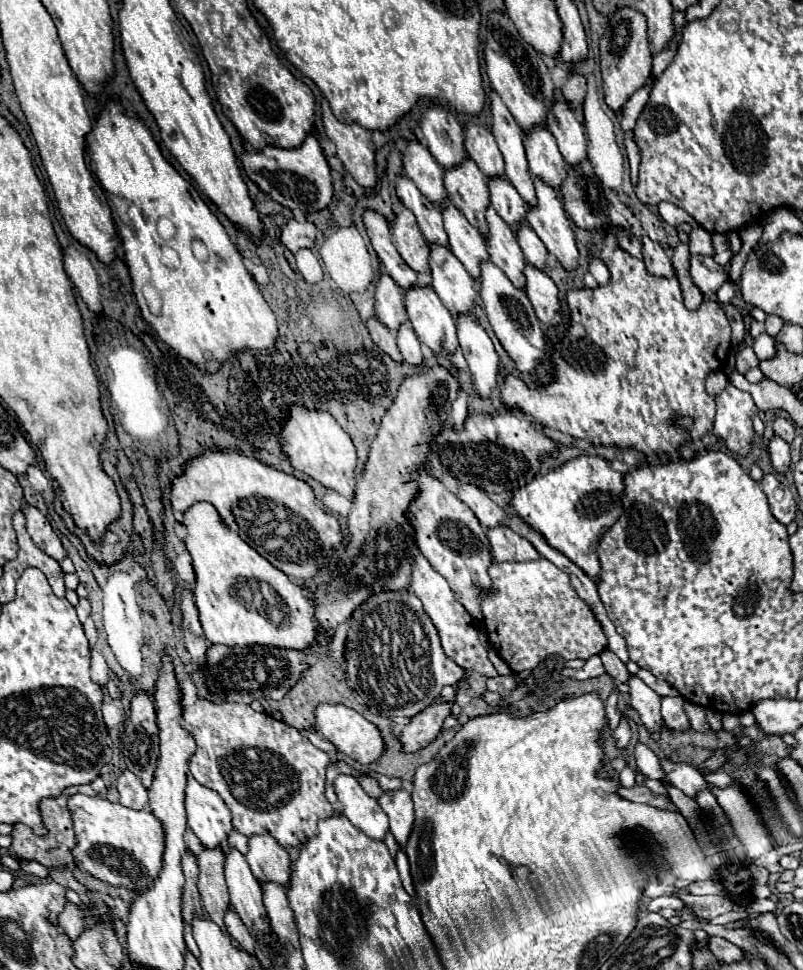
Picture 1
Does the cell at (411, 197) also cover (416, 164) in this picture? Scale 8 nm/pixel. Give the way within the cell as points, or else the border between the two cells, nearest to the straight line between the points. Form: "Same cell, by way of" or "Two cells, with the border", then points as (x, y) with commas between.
Two cells, with the border (404, 174), (415, 183), (419, 192), (433, 206), (442, 209)

